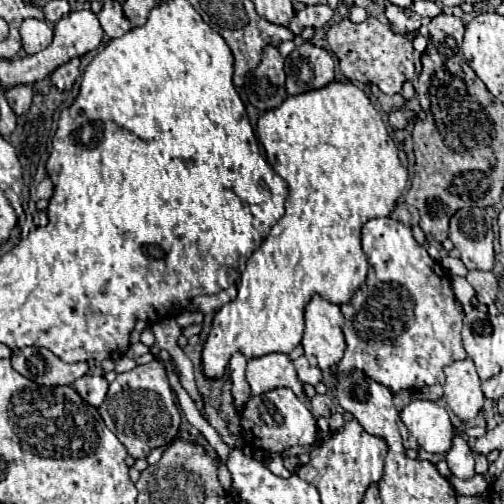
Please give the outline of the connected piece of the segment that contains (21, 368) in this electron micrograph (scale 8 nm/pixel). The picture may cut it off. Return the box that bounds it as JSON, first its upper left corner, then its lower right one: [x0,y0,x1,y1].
[10,348,88,386]

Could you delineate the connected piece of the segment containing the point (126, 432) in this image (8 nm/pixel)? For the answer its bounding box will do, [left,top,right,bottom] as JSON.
[98,360,180,460]

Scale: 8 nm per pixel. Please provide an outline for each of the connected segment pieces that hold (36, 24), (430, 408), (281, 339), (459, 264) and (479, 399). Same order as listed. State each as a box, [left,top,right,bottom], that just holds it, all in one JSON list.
[[20,18,52,54],[402,400,454,454],[202,82,408,380],[440,256,468,277],[444,358,484,420]]

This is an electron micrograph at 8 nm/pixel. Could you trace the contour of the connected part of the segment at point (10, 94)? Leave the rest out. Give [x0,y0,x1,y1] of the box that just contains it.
[6,86,32,116]

